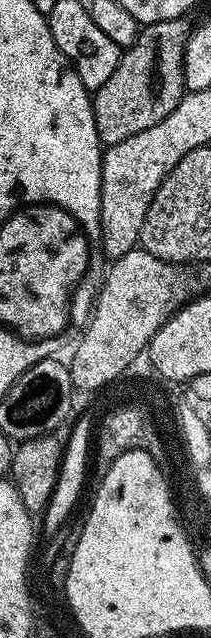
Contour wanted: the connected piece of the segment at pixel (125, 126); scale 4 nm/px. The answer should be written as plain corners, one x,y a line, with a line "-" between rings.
185,19
160,21
144,26
138,32
135,43
122,52
119,67
103,87
92,94
95,127
99,131
102,146
123,143
147,127
155,127
181,102
185,88
185,44
191,32

